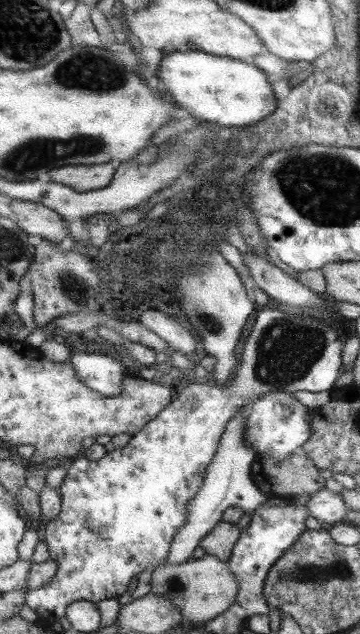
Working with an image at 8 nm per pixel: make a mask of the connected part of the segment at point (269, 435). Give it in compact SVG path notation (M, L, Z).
M274 391L264 393L252 403L252 410L247 414L244 426L244 441L257 455L270 455L280 461L294 452L300 451L310 437L310 414L292 393Z

